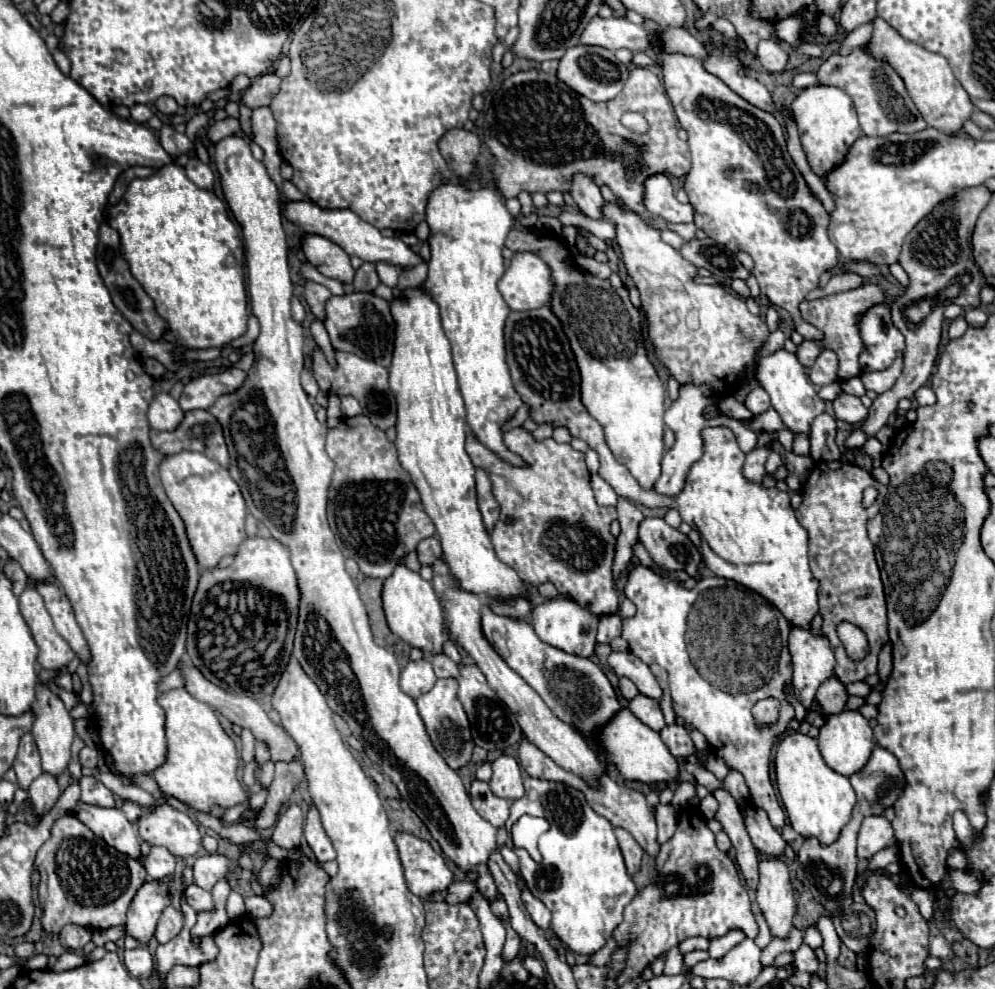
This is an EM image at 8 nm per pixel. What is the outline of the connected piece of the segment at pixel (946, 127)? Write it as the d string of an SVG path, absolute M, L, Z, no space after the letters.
M879 16L873 20L873 28L875 30L869 40L869 48L873 48L873 52L877 52L877 56L881 56L883 60L889 60L889 64L893 64L893 68L897 68L897 74L905 80L905 86L909 88L909 96L917 104L925 122L943 134L957 134L963 128L965 120L971 118L975 106L971 104L971 98L963 90L959 80L953 76L947 60L941 54L929 52L913 42L907 42L899 32L895 32Z

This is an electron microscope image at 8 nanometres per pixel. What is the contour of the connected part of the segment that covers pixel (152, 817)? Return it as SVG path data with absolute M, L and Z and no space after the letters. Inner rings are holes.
M167 802L139 816L135 826L149 846L165 846L173 856L193 856L201 848L201 834L195 822Z

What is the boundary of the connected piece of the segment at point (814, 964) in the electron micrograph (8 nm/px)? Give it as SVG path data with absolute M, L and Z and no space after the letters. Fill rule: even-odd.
M803 944L801 948L797 948L793 952L793 956L795 956L793 964L795 964L795 968L799 972L817 972L819 970L819 960L817 960L813 948L809 948L807 944Z

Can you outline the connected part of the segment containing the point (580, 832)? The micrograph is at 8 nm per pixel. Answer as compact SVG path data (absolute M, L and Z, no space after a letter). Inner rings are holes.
M529 776L525 778L525 796L511 804L509 820L517 820L523 814L545 818L551 830L541 844L541 864L533 862L529 854L517 854L521 860L521 878L527 882L529 892L551 910L551 928L561 942L575 954L591 956L613 936L613 930L623 922L625 906L637 894L613 826L575 788Z

